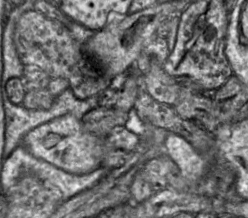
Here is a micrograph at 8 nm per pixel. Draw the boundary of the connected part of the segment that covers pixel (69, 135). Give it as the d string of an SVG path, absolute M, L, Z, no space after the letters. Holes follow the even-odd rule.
M66 114L29 131L24 136L21 145L37 159L44 160L67 173L84 175L100 167L103 155L103 138L86 132L80 119L72 114ZM46 137L56 138L57 143L51 148L45 147L44 140Z

